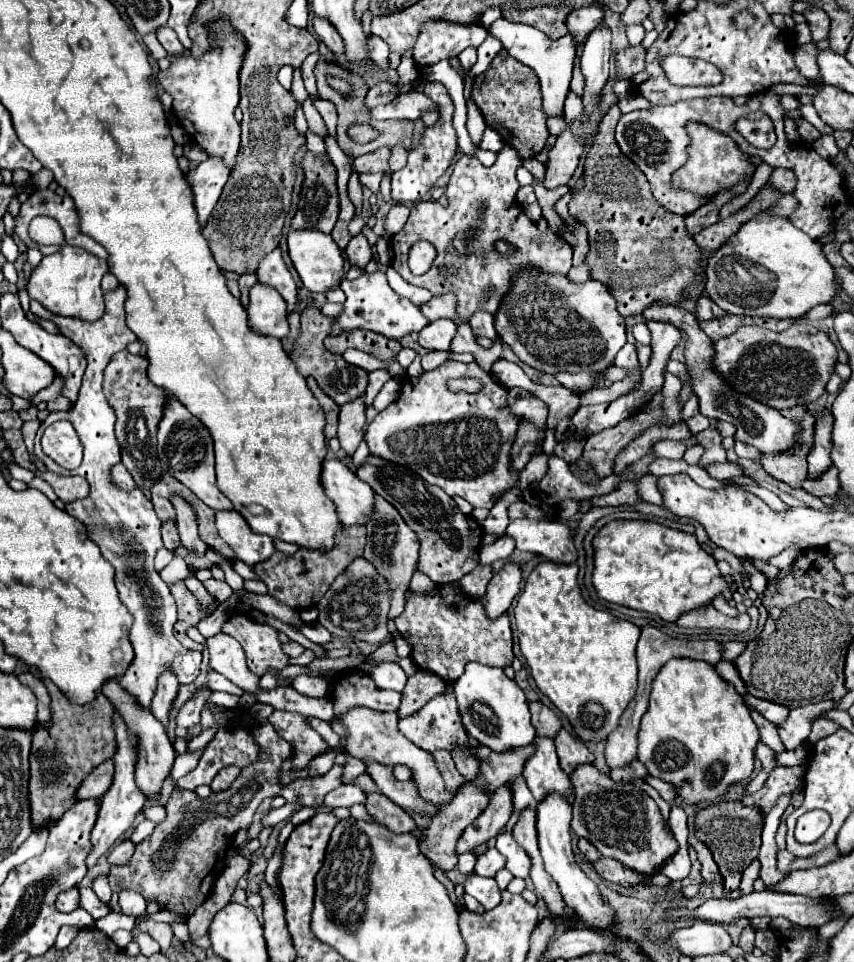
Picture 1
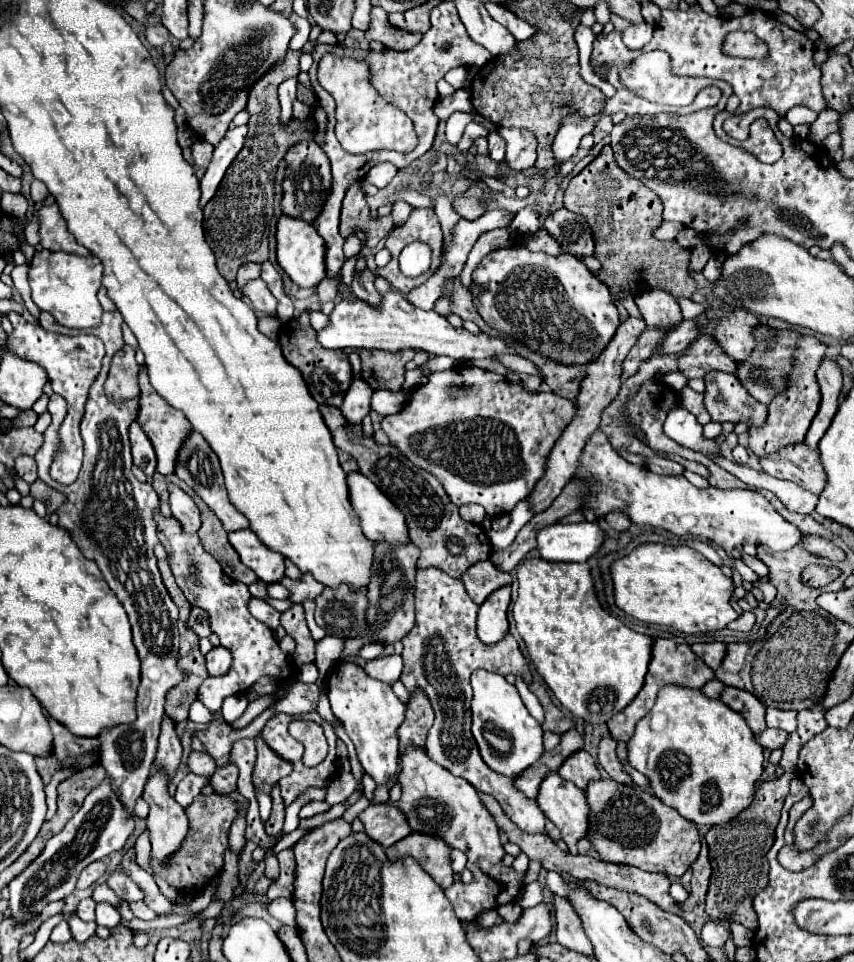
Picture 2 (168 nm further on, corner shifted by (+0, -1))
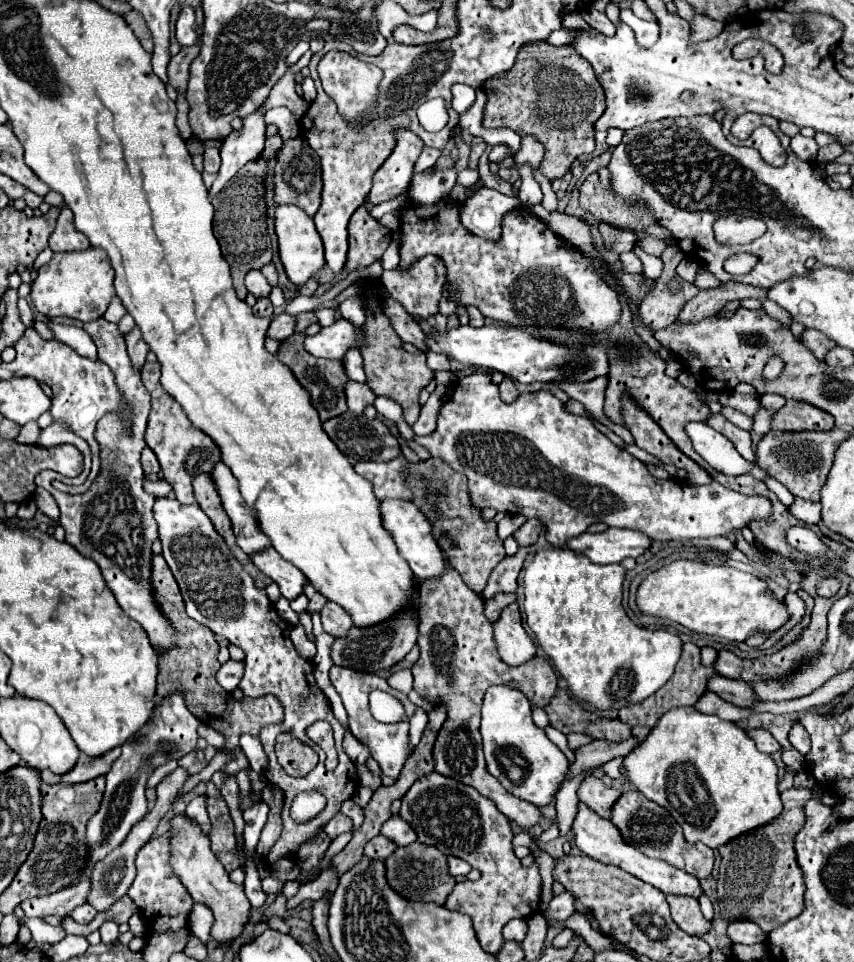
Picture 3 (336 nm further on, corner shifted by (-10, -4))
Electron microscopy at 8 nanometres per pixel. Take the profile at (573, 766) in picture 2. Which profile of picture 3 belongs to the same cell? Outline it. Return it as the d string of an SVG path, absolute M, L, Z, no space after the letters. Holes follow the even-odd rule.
M586 774L584 780L580 782L580 788L578 788L578 798L604 818L610 818L610 808L620 794L622 794L620 790L606 786L594 774Z

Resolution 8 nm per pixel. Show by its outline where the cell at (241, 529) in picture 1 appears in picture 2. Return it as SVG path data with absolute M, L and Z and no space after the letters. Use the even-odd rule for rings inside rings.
M242 529L228 535L232 547L240 555L240 561L250 567L262 581L280 583L284 577L284 557L270 551L250 529Z

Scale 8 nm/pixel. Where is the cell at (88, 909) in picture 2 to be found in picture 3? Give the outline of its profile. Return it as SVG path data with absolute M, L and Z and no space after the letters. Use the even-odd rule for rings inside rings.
M82 904L82 906L78 906L70 916L72 916L78 924L88 924L88 922L94 918L94 914L96 914L96 910L94 910L90 904Z

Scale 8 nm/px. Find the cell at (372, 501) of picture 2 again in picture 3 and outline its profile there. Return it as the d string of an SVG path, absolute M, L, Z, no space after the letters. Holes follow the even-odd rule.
M394 498L380 500L380 514L382 514L384 530L394 538L400 556L408 562L414 576L426 580L432 576L440 576L440 572L444 572L446 556L440 552L436 540L432 538L430 522L418 512L418 508L410 500L394 500Z

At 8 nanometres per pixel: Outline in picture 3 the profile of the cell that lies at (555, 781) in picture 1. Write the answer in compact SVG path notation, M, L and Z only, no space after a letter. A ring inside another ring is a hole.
M578 802L578 812L576 812L576 818L572 822L572 834L574 834L574 844L590 858L602 862L602 864L610 864L610 866L618 866L634 876L638 876L640 880L648 882L648 884L654 884L658 890L662 890L664 894L672 892L672 894L684 894L684 896L700 896L702 894L702 888L700 888L700 882L698 878L686 874L684 870L678 870L662 860L654 860L654 858L648 858L644 856L640 850L632 848L630 844L626 844L618 832L618 828L608 820L608 818L602 818L598 816L596 812L592 812L590 806L586 806L584 802Z

